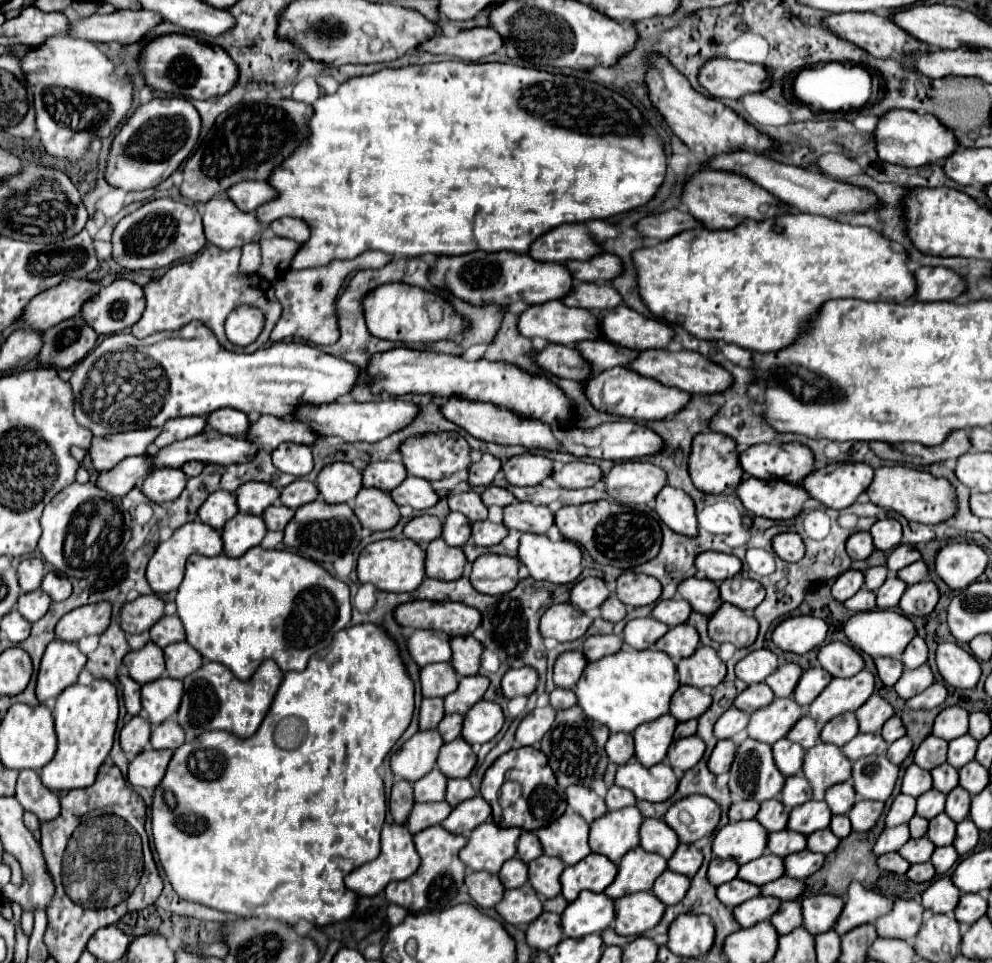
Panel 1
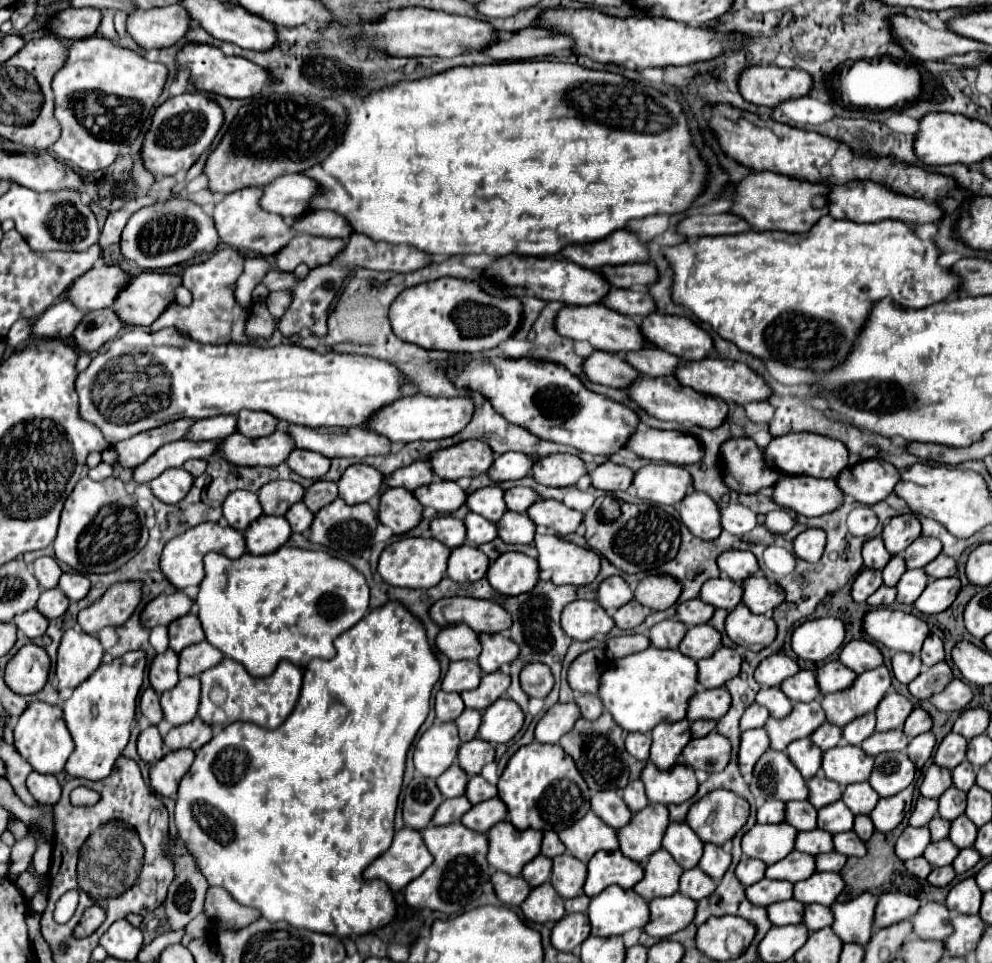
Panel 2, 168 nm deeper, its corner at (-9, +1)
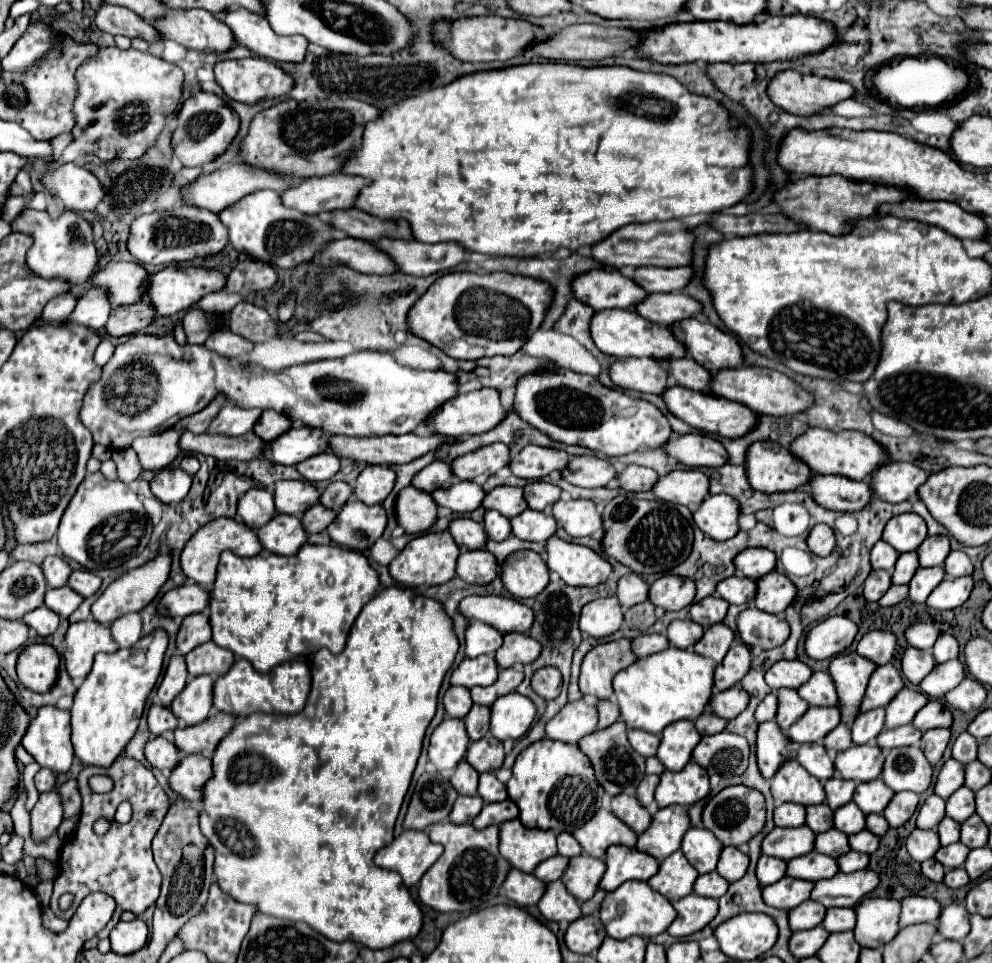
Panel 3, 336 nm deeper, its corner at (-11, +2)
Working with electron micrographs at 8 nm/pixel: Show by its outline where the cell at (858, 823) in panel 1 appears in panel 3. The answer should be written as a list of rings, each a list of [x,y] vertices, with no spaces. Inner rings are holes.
[[[897,792],[891,798],[889,806],[885,808],[883,816],[885,816],[885,820],[889,822],[891,828],[897,828],[899,824],[905,824],[913,816],[917,804],[919,804],[919,794],[915,794],[915,792]]]

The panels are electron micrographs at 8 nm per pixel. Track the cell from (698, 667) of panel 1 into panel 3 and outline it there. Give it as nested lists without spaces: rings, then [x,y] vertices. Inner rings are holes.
[[[733,644],[723,662],[715,668],[715,690],[727,690],[735,686],[749,670],[751,658],[745,644]]]

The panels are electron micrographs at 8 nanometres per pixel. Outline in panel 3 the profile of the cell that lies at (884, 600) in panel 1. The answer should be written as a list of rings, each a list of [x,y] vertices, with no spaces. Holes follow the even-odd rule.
[[[935,566],[935,568],[919,568],[915,572],[915,576],[909,582],[909,598],[913,602],[925,602],[927,596],[931,594],[931,590],[945,578],[943,566]]]

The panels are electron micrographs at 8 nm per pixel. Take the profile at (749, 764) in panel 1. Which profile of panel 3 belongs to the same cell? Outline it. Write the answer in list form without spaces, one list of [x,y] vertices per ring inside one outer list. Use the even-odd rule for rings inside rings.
[[[795,758],[785,760],[775,776],[771,778],[771,796],[775,804],[795,802],[795,804],[821,804],[825,800],[823,784],[799,766]]]

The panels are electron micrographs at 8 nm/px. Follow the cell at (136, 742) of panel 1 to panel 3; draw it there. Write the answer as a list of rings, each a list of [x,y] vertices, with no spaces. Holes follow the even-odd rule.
[[[163,736],[151,738],[147,742],[147,746],[145,746],[145,758],[147,758],[147,762],[153,768],[159,768],[159,770],[171,770],[179,762],[177,760],[177,748],[175,748],[175,744],[169,742]]]

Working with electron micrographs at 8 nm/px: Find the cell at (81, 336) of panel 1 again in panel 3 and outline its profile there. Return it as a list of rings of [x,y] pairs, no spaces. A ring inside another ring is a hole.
[[[143,302],[119,306],[111,310],[109,320],[105,324],[105,334],[111,338],[129,336],[147,328],[153,322],[153,318],[155,318],[155,312],[151,312],[151,308],[147,308],[147,304]]]

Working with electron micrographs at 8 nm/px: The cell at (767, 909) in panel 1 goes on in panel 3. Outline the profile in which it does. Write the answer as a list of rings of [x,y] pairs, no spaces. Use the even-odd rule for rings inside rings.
[[[805,900],[797,908],[789,910],[789,926],[791,926],[793,932],[815,928],[815,926],[821,924],[823,912],[825,912],[823,904],[815,902],[815,900]]]

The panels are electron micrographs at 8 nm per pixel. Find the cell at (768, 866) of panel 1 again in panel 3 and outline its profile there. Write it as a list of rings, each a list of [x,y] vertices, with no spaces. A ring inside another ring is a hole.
[[[815,850],[807,852],[805,856],[791,858],[787,862],[787,876],[799,878],[799,880],[809,880],[809,882],[831,878],[831,876],[837,874],[837,870],[839,868],[835,864],[835,858],[823,856],[823,854],[815,852]]]

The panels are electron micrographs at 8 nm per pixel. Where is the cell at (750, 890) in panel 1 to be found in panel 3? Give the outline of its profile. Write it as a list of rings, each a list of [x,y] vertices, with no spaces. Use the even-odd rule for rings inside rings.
[[[783,876],[781,880],[777,880],[775,884],[763,886],[763,902],[773,906],[773,908],[783,908],[783,910],[791,910],[795,906],[799,906],[803,900],[809,898],[813,888],[813,882],[807,880],[797,880],[797,878],[789,878]]]

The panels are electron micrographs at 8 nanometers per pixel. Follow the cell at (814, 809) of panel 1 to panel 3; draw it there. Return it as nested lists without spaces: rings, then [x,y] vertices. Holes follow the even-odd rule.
[[[847,802],[845,806],[841,806],[833,812],[833,824],[837,830],[841,830],[845,834],[857,834],[859,830],[865,828],[865,816],[863,816],[863,812],[859,812],[857,804]]]

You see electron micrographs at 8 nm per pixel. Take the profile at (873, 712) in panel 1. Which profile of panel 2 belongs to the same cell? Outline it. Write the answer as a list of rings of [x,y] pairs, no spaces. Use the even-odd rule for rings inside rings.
[[[887,693],[877,707],[877,731],[891,731],[903,727],[905,719],[913,711],[913,703],[901,693]]]

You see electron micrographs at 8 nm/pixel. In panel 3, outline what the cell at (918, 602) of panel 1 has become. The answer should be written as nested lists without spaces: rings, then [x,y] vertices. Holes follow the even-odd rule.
[[[963,576],[963,578],[945,578],[935,592],[929,594],[927,598],[927,606],[929,608],[937,608],[937,610],[949,610],[949,608],[957,608],[961,606],[973,588],[973,578],[971,576]]]

